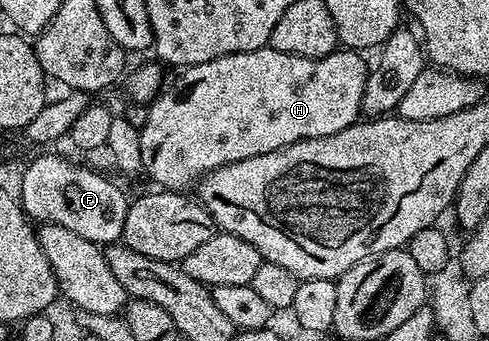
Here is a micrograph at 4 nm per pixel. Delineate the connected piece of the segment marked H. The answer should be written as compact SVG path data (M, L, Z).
M266 47L188 66L182 72L185 74L181 81L193 85L193 90L188 93L181 89L176 93L166 88L148 106L145 125L140 126L141 169L161 184L158 186L181 191L192 177L200 178L212 169L255 155L267 155L276 149L286 149L296 141L335 135L357 124L362 116L361 104L371 72L371 65L361 57L364 56L358 50L344 47L326 57L287 55Z

